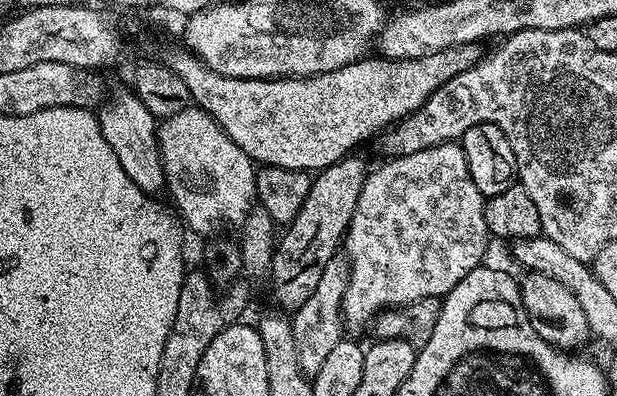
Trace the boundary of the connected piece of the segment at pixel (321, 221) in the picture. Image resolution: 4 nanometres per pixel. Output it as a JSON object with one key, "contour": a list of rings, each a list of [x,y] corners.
{"contour":[[[359,155],[345,156],[314,174],[308,197],[286,226],[287,234],[283,238],[280,236],[274,246],[269,282],[280,310],[297,310],[309,295],[313,295],[313,287],[317,287],[321,273],[344,244],[359,192],[369,172],[369,165],[355,156]]]}

